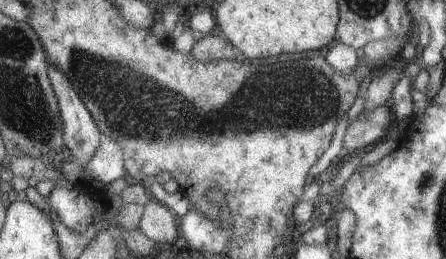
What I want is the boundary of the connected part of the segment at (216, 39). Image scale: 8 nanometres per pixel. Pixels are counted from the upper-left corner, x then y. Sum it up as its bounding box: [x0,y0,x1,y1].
[190,33,247,63]

